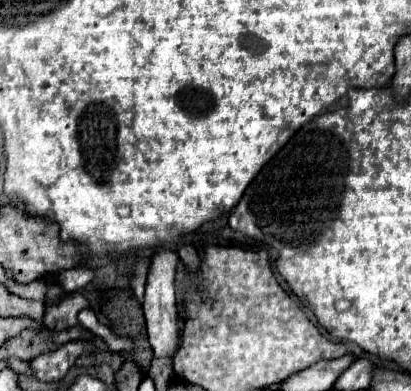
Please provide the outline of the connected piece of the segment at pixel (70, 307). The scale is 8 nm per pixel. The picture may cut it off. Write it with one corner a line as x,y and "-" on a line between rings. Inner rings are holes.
71,294
59,302
45,302
45,314
43,324
49,330
67,330
71,326
77,326
77,314
87,306
87,298
81,294

